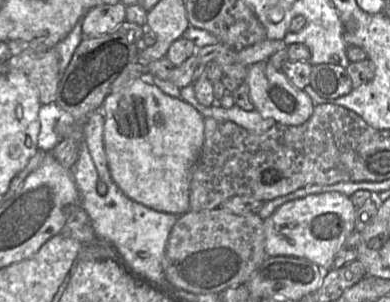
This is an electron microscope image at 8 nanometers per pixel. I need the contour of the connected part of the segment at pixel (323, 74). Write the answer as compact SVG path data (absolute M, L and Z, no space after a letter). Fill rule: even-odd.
M312 65L309 86L322 98L336 99L353 90L347 71L340 65Z

